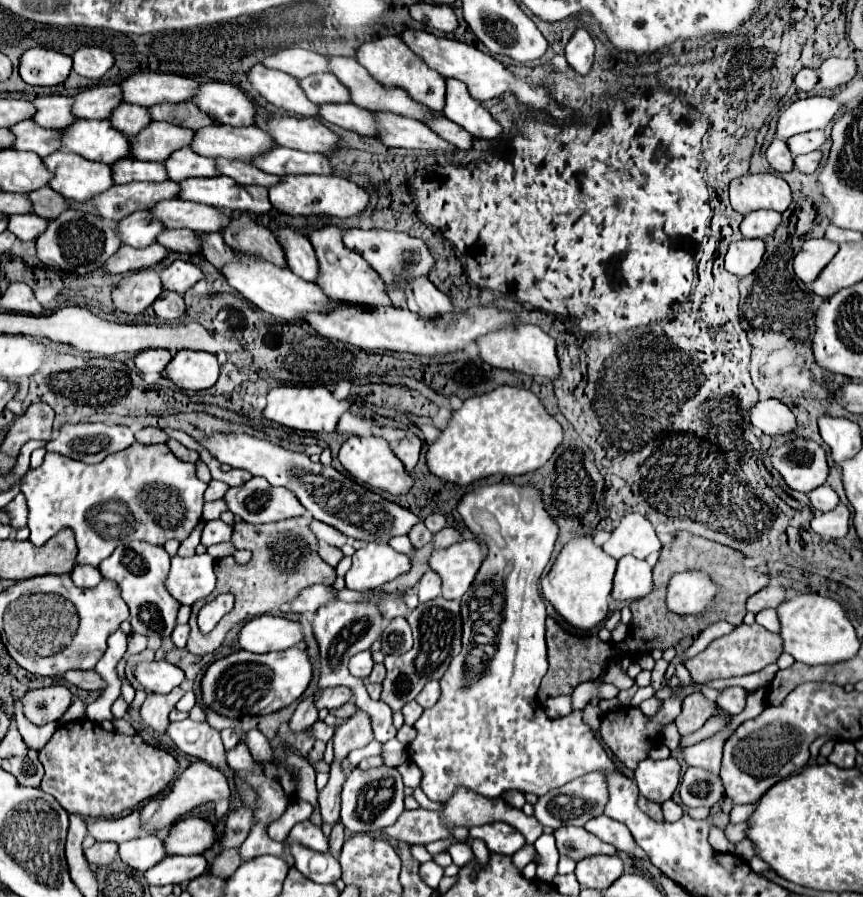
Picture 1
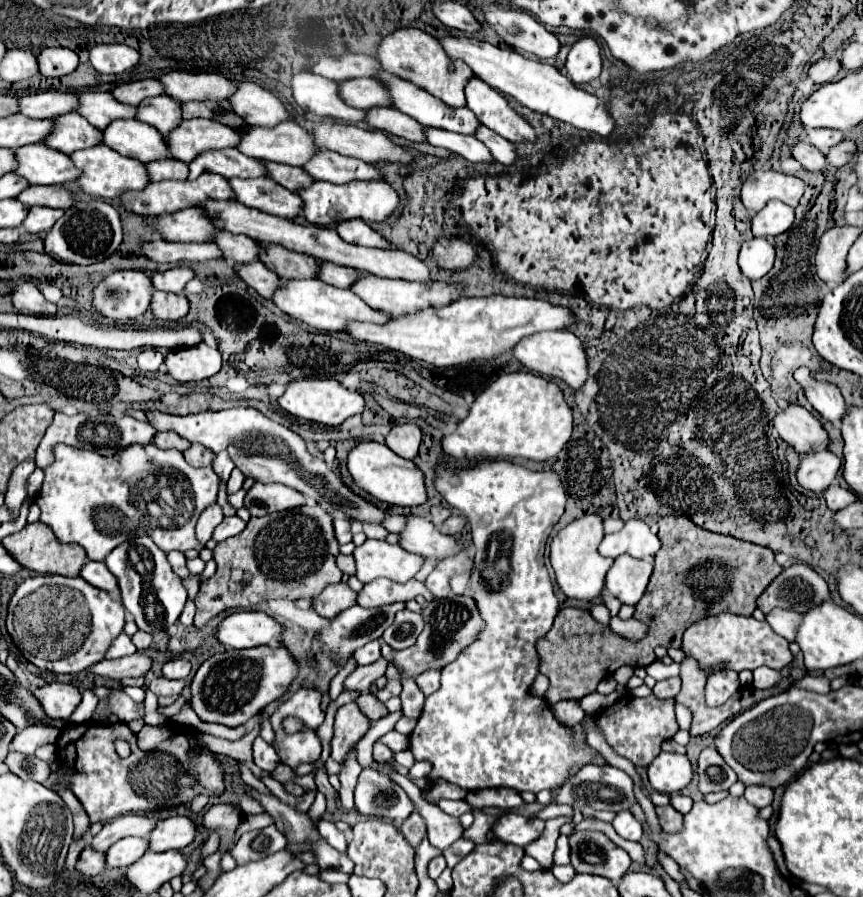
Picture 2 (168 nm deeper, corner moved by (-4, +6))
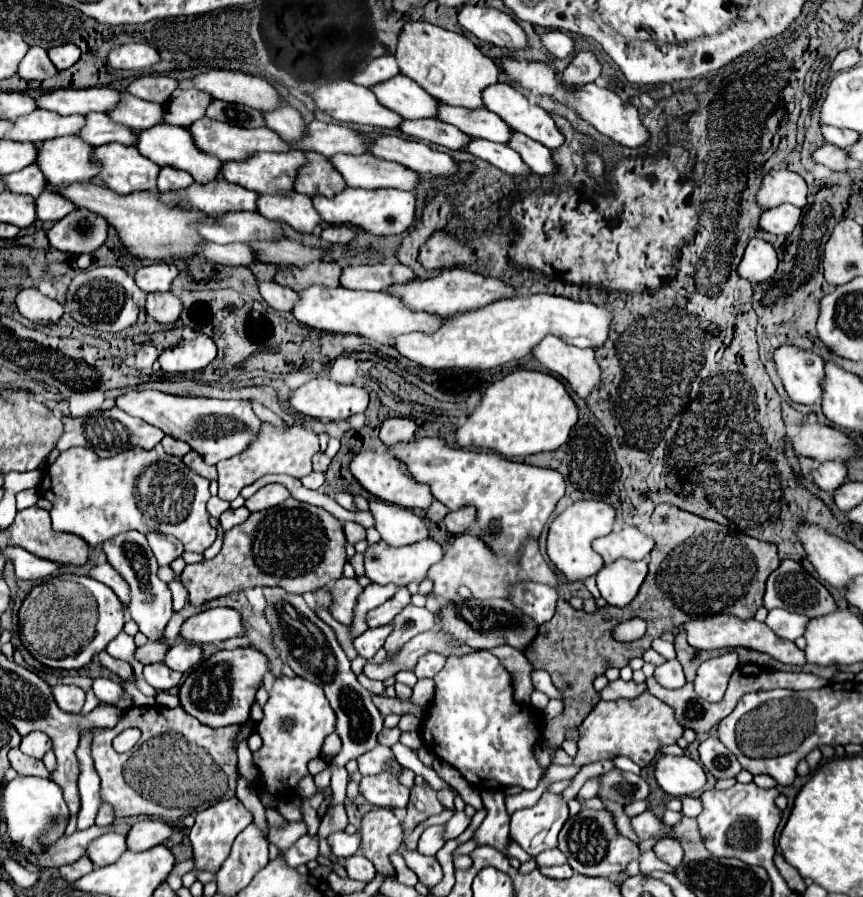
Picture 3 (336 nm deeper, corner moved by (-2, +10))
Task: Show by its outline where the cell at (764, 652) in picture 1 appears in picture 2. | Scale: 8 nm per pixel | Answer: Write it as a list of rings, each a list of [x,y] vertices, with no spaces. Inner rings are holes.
[[[719,613],[713,617],[703,617],[693,623],[683,635],[683,651],[693,655],[701,669],[707,669],[715,663],[727,663],[729,669],[757,669],[761,665],[771,669],[783,669],[791,665],[793,655],[789,651],[789,641],[777,635],[767,621],[757,621],[753,617],[741,617],[733,613]]]

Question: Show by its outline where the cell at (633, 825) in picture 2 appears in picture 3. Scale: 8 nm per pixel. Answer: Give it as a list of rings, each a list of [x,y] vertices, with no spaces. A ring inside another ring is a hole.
[[[645,811],[641,815],[635,815],[631,817],[631,827],[633,831],[637,833],[637,837],[643,841],[643,839],[649,839],[649,837],[655,837],[655,835],[667,835],[667,829],[665,825],[651,813],[651,811]]]

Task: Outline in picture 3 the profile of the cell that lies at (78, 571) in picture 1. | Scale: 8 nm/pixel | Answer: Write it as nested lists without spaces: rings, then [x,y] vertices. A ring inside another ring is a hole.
[[[101,563],[101,565],[95,565],[91,571],[89,571],[89,577],[105,583],[107,587],[111,587],[115,591],[115,595],[121,599],[123,605],[129,603],[129,589],[127,589],[127,583],[121,579],[121,575],[115,573],[115,569],[109,565],[109,563]]]

